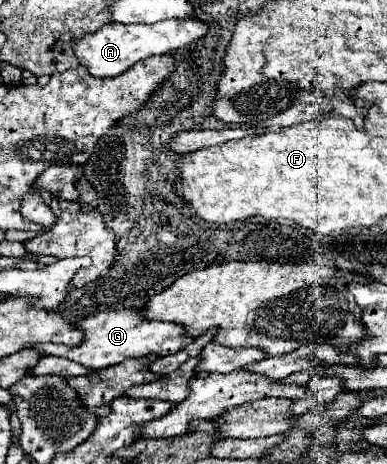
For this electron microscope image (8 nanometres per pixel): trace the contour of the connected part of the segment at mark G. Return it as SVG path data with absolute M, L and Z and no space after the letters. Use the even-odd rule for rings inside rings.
M117 310L117 312L101 312L89 318L83 318L77 322L77 326L85 332L85 340L77 348L61 346L61 344L41 344L35 348L41 348L41 352L49 356L67 358L73 362L79 362L91 370L107 368L121 364L127 358L141 358L141 356L167 356L173 352L179 352L181 348L187 348L193 338L187 334L187 330L181 324L173 322L159 322L159 320L147 320L137 310Z

